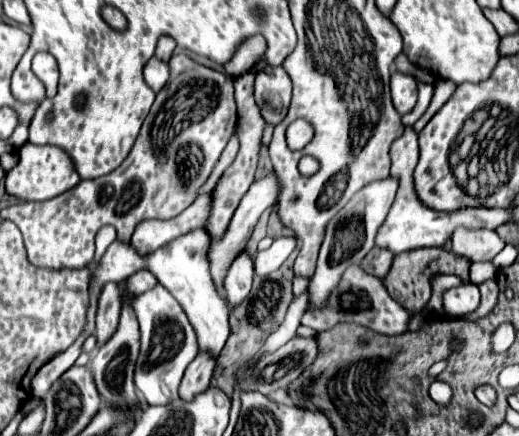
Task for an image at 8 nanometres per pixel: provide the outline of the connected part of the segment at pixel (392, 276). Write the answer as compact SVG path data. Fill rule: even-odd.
M419 248L419 250L397 254L393 258L391 270L383 278L383 284L387 286L387 292L391 292L391 298L395 298L401 306L405 306L413 314L417 314L423 310L423 306L431 298L431 278L435 274L455 274L467 282L469 280L469 264L471 262L467 258L459 258L457 254L445 252L443 248Z

